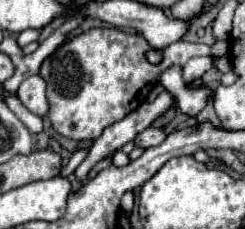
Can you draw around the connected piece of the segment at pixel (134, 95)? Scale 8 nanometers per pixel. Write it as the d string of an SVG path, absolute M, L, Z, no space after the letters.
M91 28L63 42L63 46L59 46L51 58L43 60L39 70L41 78L47 82L47 116L53 130L71 140L95 140L107 126L119 122L143 100L147 100L147 94L159 82L165 70L185 66L193 56L227 56L229 42L205 46L179 40L161 50L163 60L159 64L151 64L147 60L145 54L149 50L153 50L153 46L147 46L143 36L127 34L117 28Z

